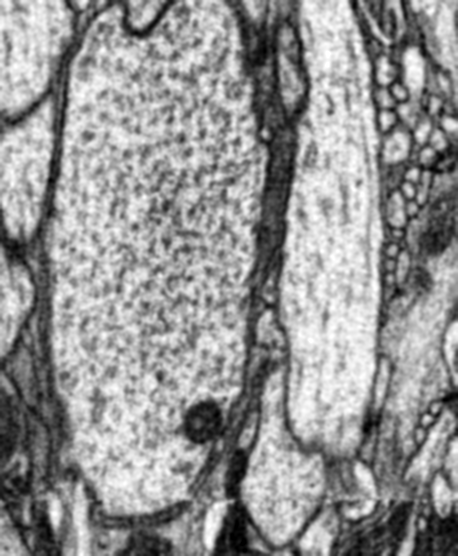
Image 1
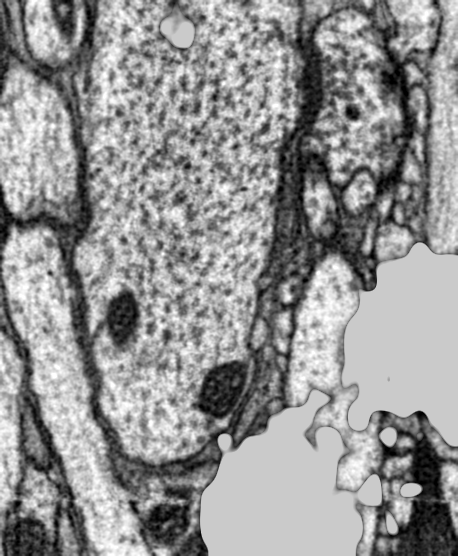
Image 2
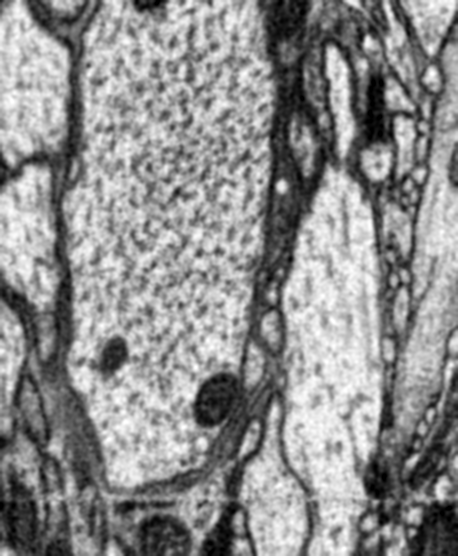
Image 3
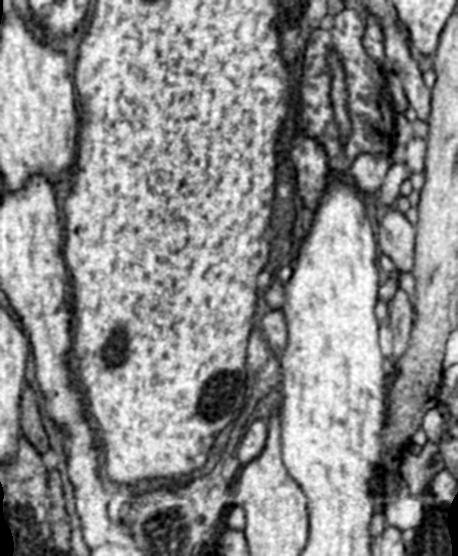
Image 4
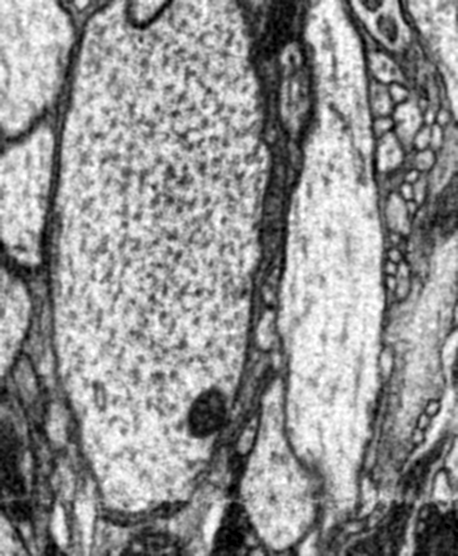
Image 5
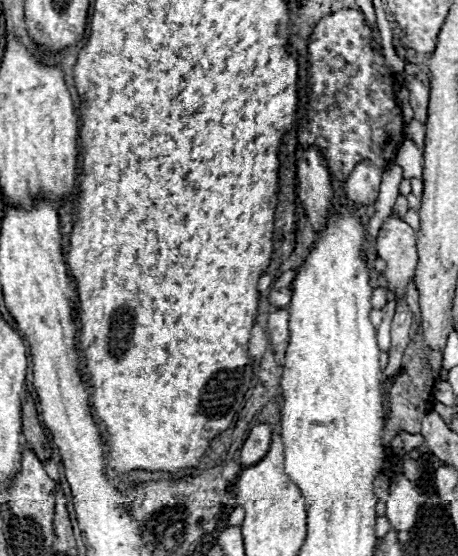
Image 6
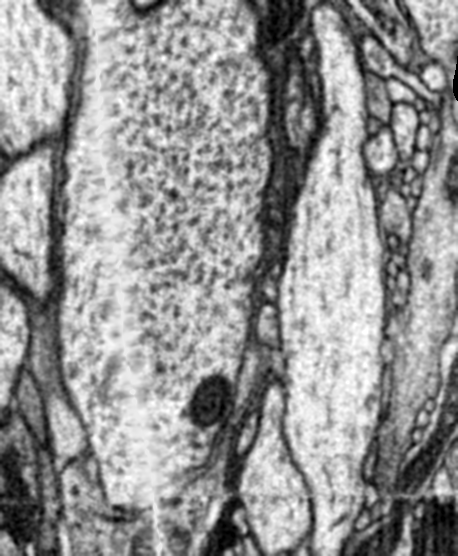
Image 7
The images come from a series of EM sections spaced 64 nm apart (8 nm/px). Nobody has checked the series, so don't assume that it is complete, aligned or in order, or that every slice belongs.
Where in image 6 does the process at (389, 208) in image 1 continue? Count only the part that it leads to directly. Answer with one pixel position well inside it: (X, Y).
(396, 243)

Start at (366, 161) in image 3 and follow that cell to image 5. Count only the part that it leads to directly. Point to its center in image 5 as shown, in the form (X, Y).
(390, 156)

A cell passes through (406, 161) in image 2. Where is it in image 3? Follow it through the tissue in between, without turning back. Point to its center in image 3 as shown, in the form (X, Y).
(422, 146)

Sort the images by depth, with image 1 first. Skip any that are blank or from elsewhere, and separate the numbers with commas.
1, 5, 7, 3, 4, 6, 2

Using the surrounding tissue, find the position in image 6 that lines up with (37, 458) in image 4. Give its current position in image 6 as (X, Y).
(37, 458)

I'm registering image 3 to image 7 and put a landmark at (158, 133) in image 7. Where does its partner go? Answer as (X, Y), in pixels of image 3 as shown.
(159, 137)

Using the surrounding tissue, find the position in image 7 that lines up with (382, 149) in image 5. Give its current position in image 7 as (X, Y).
(381, 145)

